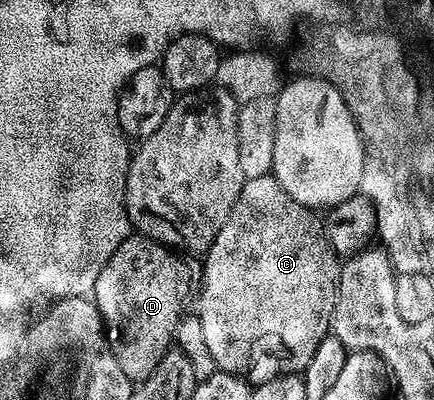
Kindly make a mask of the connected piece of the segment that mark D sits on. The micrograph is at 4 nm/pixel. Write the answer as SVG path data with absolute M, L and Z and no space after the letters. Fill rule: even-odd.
M129 235L121 240L118 251L110 255L106 267L102 267L102 275L98 275L94 300L104 317L108 344L112 346L118 359L118 367L126 371L133 383L147 381L173 348L176 328L185 312L184 296L188 293L188 265L183 259L185 260L179 252L169 249L166 245L159 245L154 239L143 235Z

